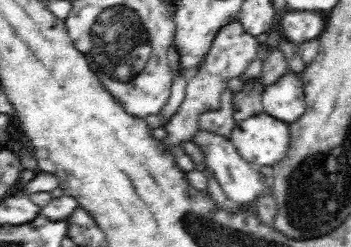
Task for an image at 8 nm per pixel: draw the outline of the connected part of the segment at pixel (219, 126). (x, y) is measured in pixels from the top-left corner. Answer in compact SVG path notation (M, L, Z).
M226 87L221 94L219 110L215 112L203 112L197 120L198 130L207 130L213 134L219 134L224 138L232 139L232 131L237 121L233 118L233 96L231 89Z

